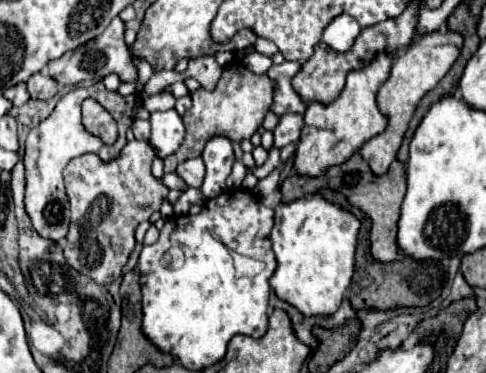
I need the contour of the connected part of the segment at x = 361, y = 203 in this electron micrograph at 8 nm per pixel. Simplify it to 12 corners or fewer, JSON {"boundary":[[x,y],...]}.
{"boundary":[[359,153],[319,177],[289,175],[281,199],[343,191],[373,221],[371,255],[395,261],[405,163],[373,175]]}

